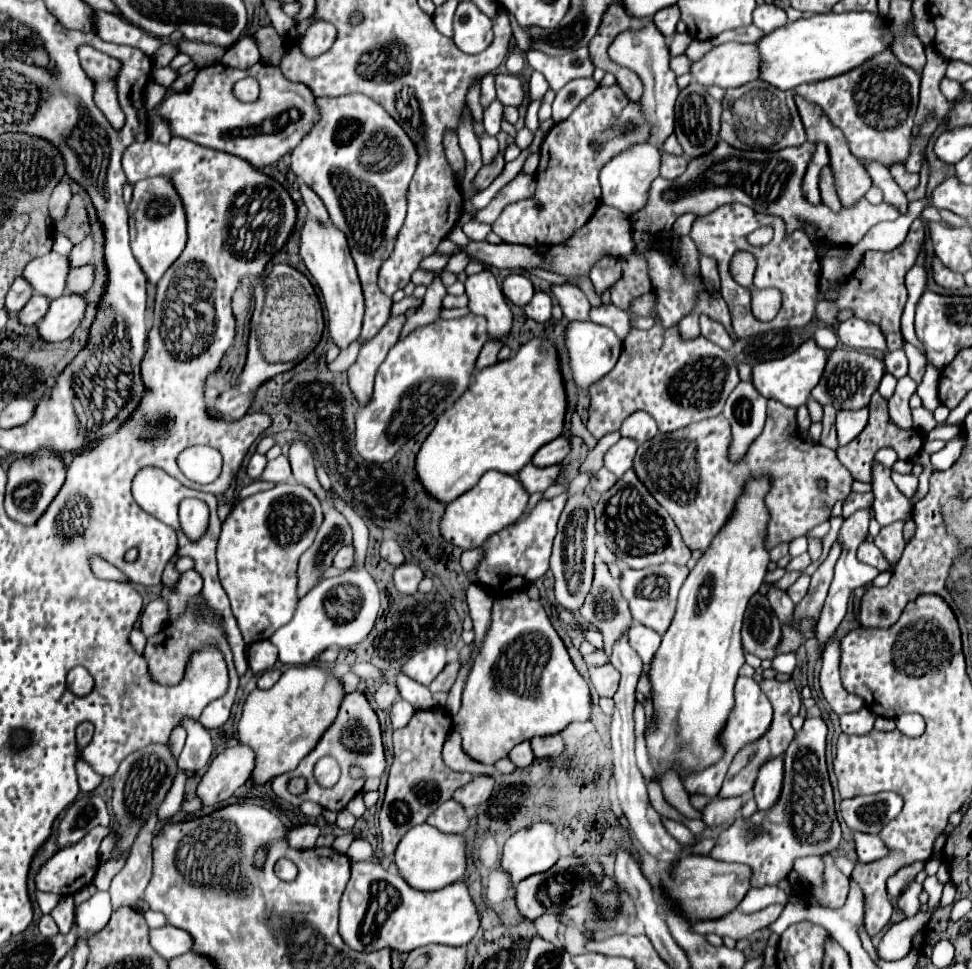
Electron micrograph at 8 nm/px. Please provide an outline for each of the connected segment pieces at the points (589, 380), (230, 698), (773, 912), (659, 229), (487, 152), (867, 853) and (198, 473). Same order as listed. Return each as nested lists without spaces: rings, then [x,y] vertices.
[[[570,321],[566,325],[564,345],[570,357],[570,369],[572,369],[574,381],[580,389],[588,389],[596,381],[600,381],[608,371],[612,371],[622,349],[622,341],[612,333],[612,329],[604,325],[596,325],[592,321]]]
[[[222,637],[220,639],[220,651],[224,653],[226,657],[226,663],[228,663],[228,671],[230,671],[230,687],[226,691],[224,697],[212,701],[200,715],[200,723],[206,727],[206,729],[220,729],[228,717],[230,717],[230,709],[232,709],[232,703],[236,699],[236,691],[238,691],[238,673],[234,669],[234,661],[232,661],[232,651],[230,651],[230,645],[228,641]]]
[[[770,905],[758,913],[740,913],[740,911],[732,911],[730,915],[726,915],[724,919],[718,921],[698,921],[692,923],[692,933],[700,933],[700,935],[708,935],[708,933],[716,933],[716,935],[730,935],[732,939],[740,941],[746,939],[750,933],[768,927],[770,923],[774,923],[780,913],[782,913],[784,905]]]
[[[720,141],[716,149],[704,157],[692,159],[686,173],[680,175],[674,181],[656,179],[650,189],[648,205],[636,213],[630,215],[630,223],[634,229],[634,241],[638,249],[646,249],[650,241],[666,231],[672,229],[674,221],[682,213],[698,213],[706,215],[714,211],[720,205],[726,203],[742,203],[754,209],[756,213],[764,215],[776,215],[784,219],[786,229],[804,229],[804,225],[816,225],[816,239],[824,245],[852,245],[858,243],[864,233],[874,227],[880,221],[894,221],[900,217],[898,209],[880,203],[872,205],[864,197],[852,205],[852,209],[840,209],[832,211],[824,203],[812,205],[802,195],[802,179],[806,173],[806,167],[816,151],[816,143],[804,143],[800,147],[788,147],[780,151],[742,151],[726,145]]]
[[[480,135],[478,137],[478,141],[480,141],[480,147],[482,147],[482,155],[484,155],[484,161],[486,163],[490,163],[492,161],[492,157],[496,155],[496,137],[490,137],[490,135]]]
[[[854,833],[856,851],[862,863],[872,863],[876,859],[882,859],[888,855],[888,847],[878,835],[866,835],[866,833]]]
[[[214,447],[186,449],[180,455],[178,465],[180,465],[182,473],[190,481],[196,481],[196,483],[212,483],[220,475],[222,457],[220,457],[220,451],[214,449]]]

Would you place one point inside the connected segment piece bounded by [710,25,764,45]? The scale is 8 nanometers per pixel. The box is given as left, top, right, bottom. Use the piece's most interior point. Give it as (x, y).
(749, 34)

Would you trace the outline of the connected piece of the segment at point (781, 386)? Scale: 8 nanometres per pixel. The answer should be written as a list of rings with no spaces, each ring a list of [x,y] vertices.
[[[808,339],[806,343],[802,343],[788,357],[782,357],[782,359],[776,359],[776,361],[756,363],[752,367],[752,385],[766,399],[776,399],[776,401],[780,401],[780,403],[784,403],[788,407],[800,407],[800,405],[806,403],[806,399],[810,397],[810,391],[820,381],[820,375],[824,371],[826,359],[828,359],[828,351],[818,347],[814,343],[814,339]]]

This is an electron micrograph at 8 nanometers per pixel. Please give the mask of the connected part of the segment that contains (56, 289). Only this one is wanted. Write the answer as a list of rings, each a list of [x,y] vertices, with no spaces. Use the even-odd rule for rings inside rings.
[[[50,251],[44,257],[32,259],[24,267],[22,277],[30,283],[30,287],[36,293],[40,293],[48,299],[56,299],[56,297],[64,295],[64,285],[66,285],[68,271],[70,271],[68,257]]]

